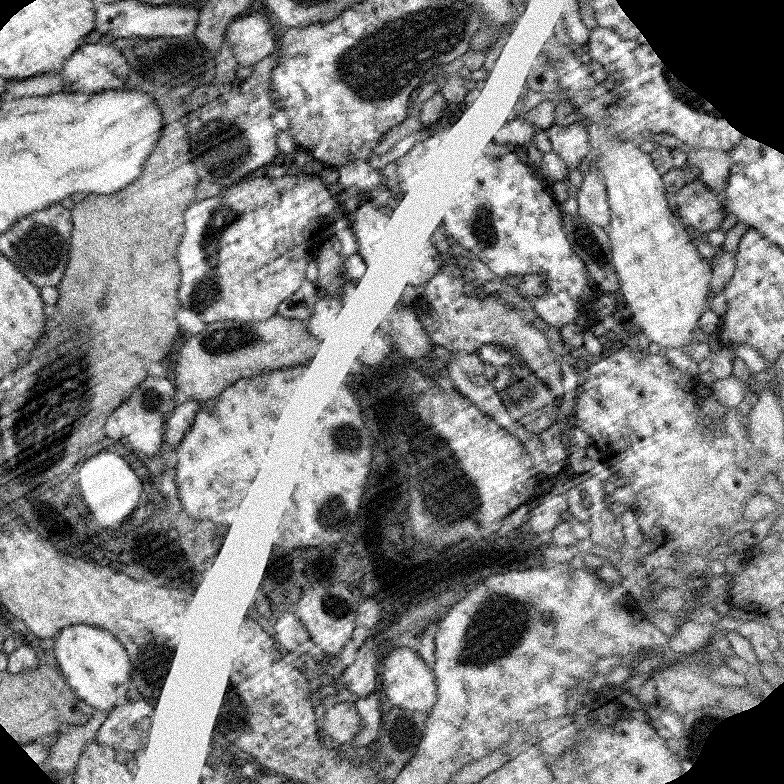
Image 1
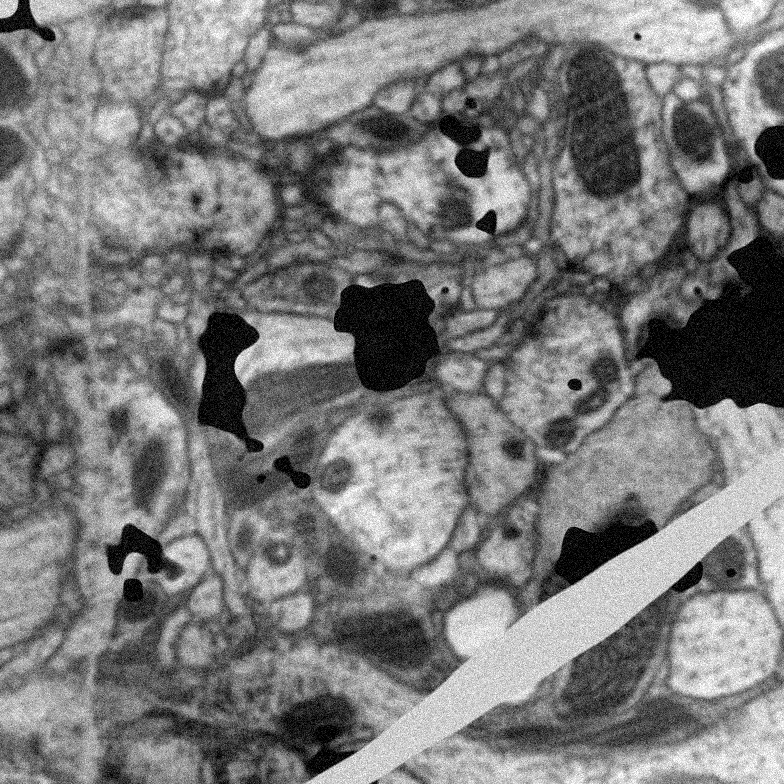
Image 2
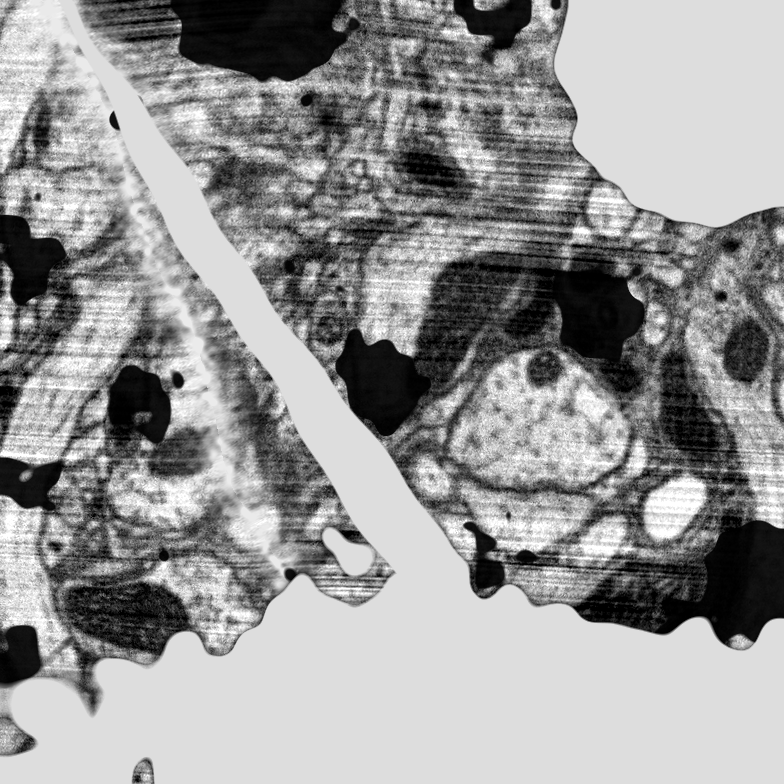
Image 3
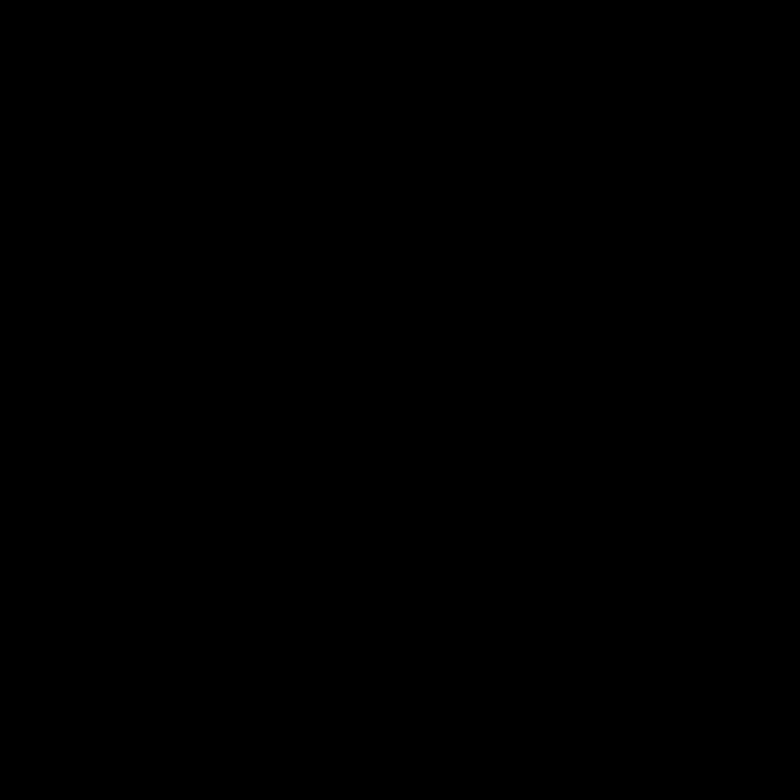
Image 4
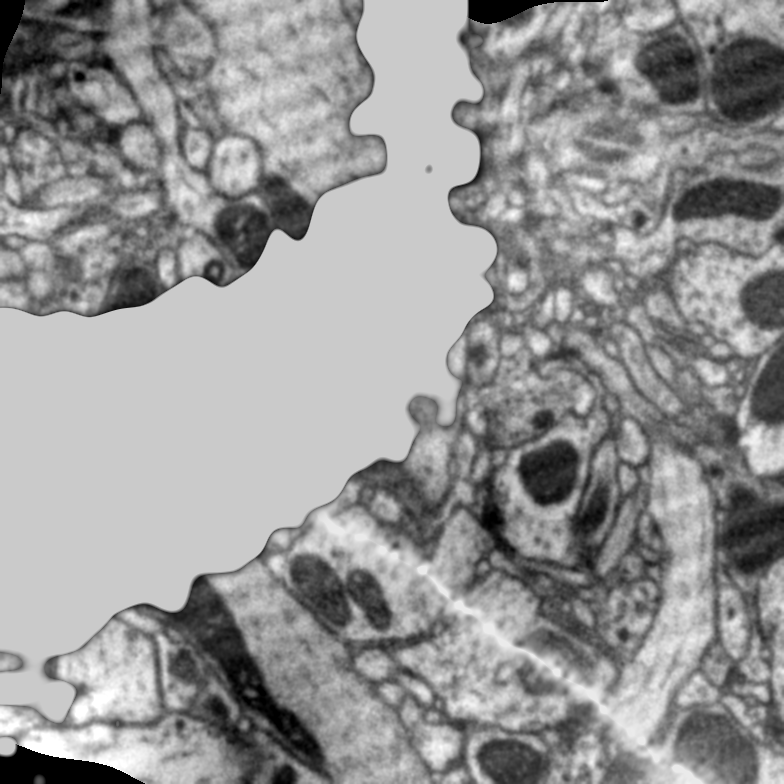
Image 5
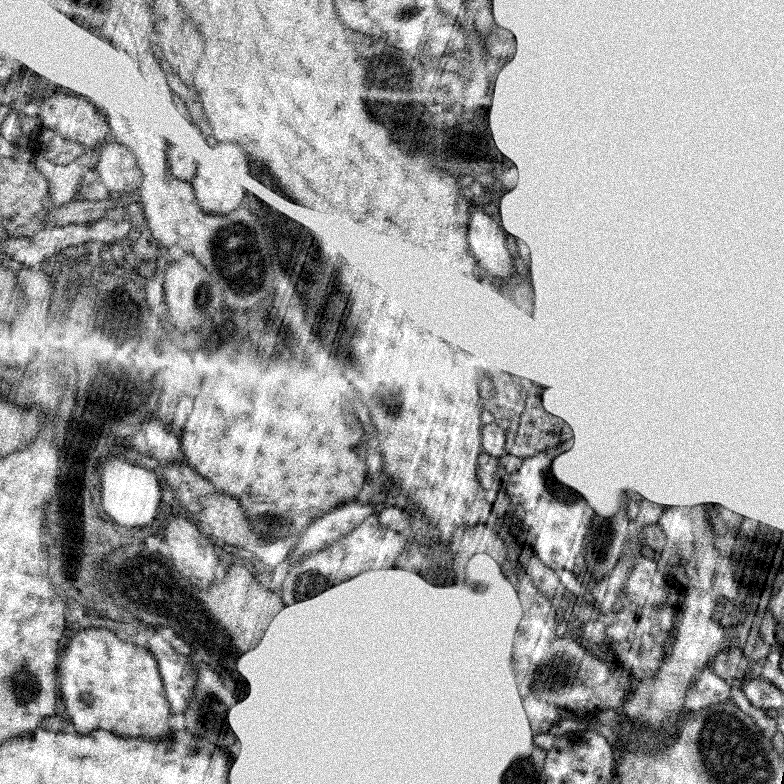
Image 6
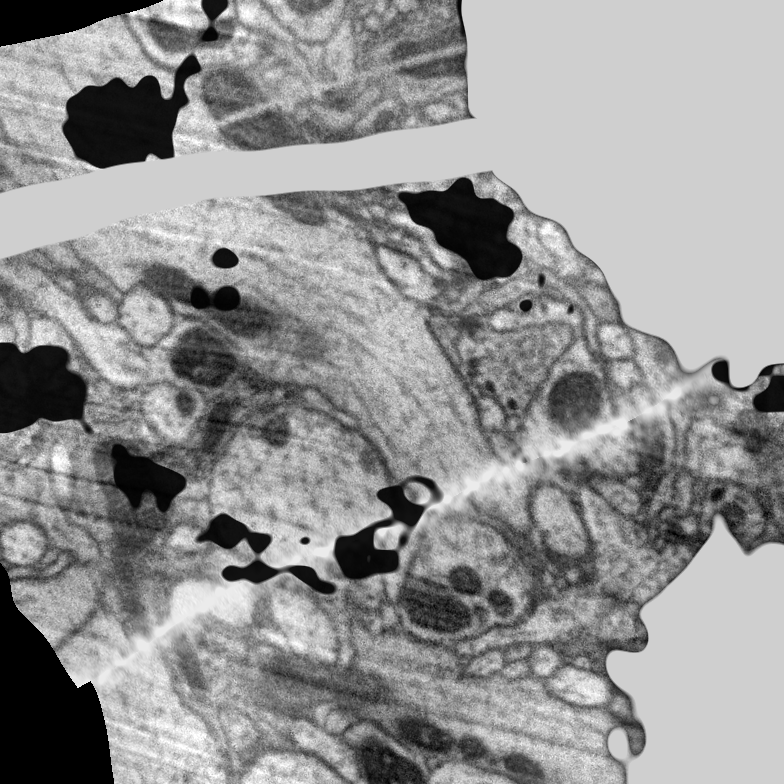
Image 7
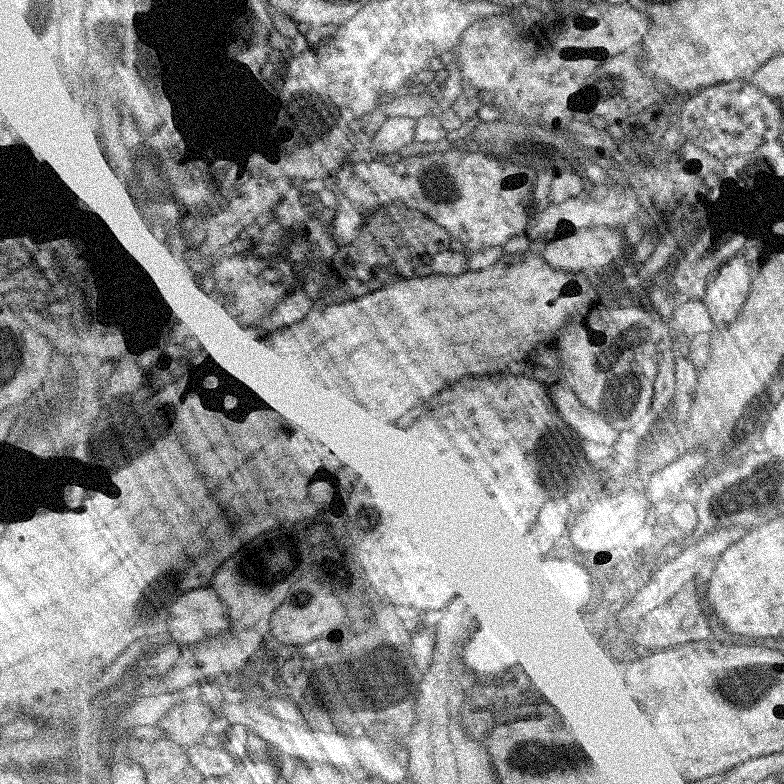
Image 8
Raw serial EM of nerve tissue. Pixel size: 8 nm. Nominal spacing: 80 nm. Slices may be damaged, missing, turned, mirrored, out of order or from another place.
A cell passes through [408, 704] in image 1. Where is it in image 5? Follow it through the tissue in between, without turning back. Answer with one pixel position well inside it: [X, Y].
[234, 168]

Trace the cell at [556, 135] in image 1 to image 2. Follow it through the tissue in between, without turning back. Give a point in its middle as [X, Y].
[428, 108]

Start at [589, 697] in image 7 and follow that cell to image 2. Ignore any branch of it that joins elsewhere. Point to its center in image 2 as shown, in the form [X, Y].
[708, 228]

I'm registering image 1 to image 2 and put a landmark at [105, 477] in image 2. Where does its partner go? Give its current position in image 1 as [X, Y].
[526, 667]

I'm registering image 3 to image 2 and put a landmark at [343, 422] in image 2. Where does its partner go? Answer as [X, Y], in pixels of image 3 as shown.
[489, 366]

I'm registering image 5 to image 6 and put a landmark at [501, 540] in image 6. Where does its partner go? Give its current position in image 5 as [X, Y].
[481, 534]

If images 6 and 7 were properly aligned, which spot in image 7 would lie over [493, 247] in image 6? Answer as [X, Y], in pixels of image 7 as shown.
[412, 274]

